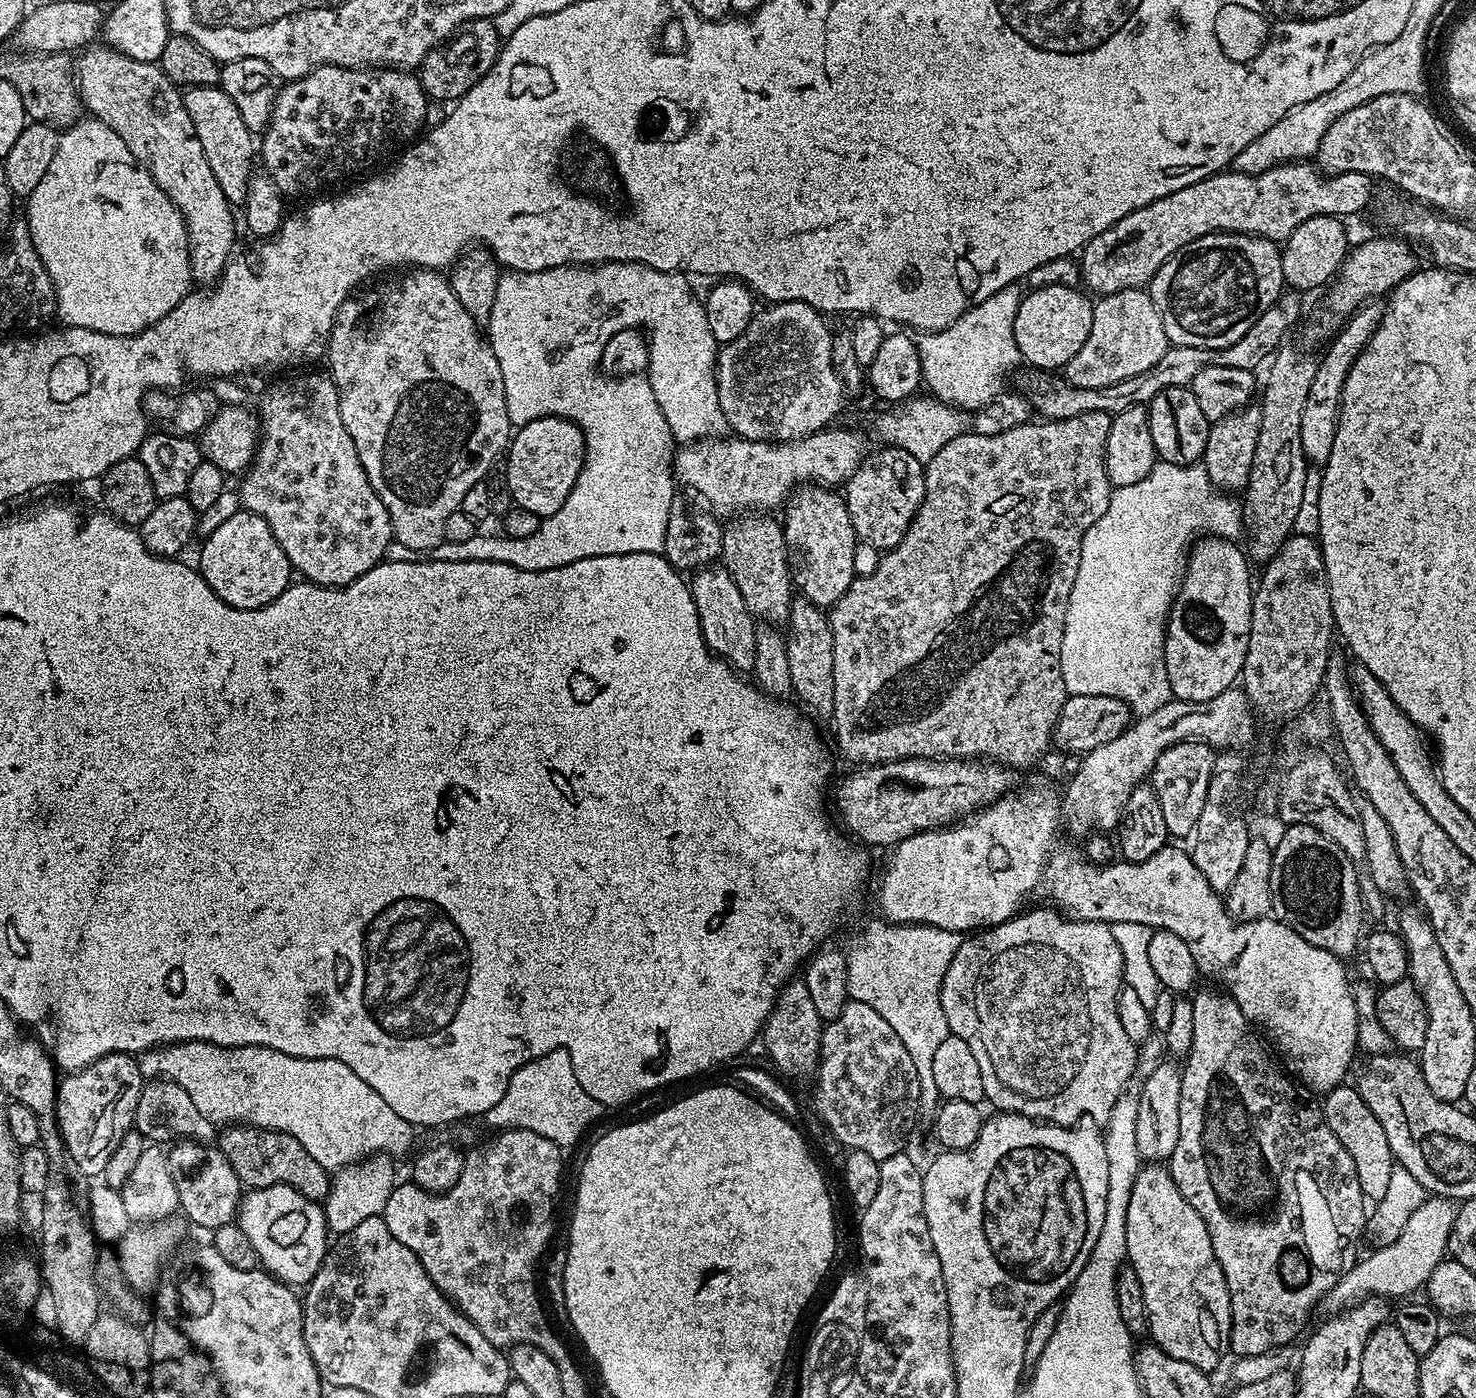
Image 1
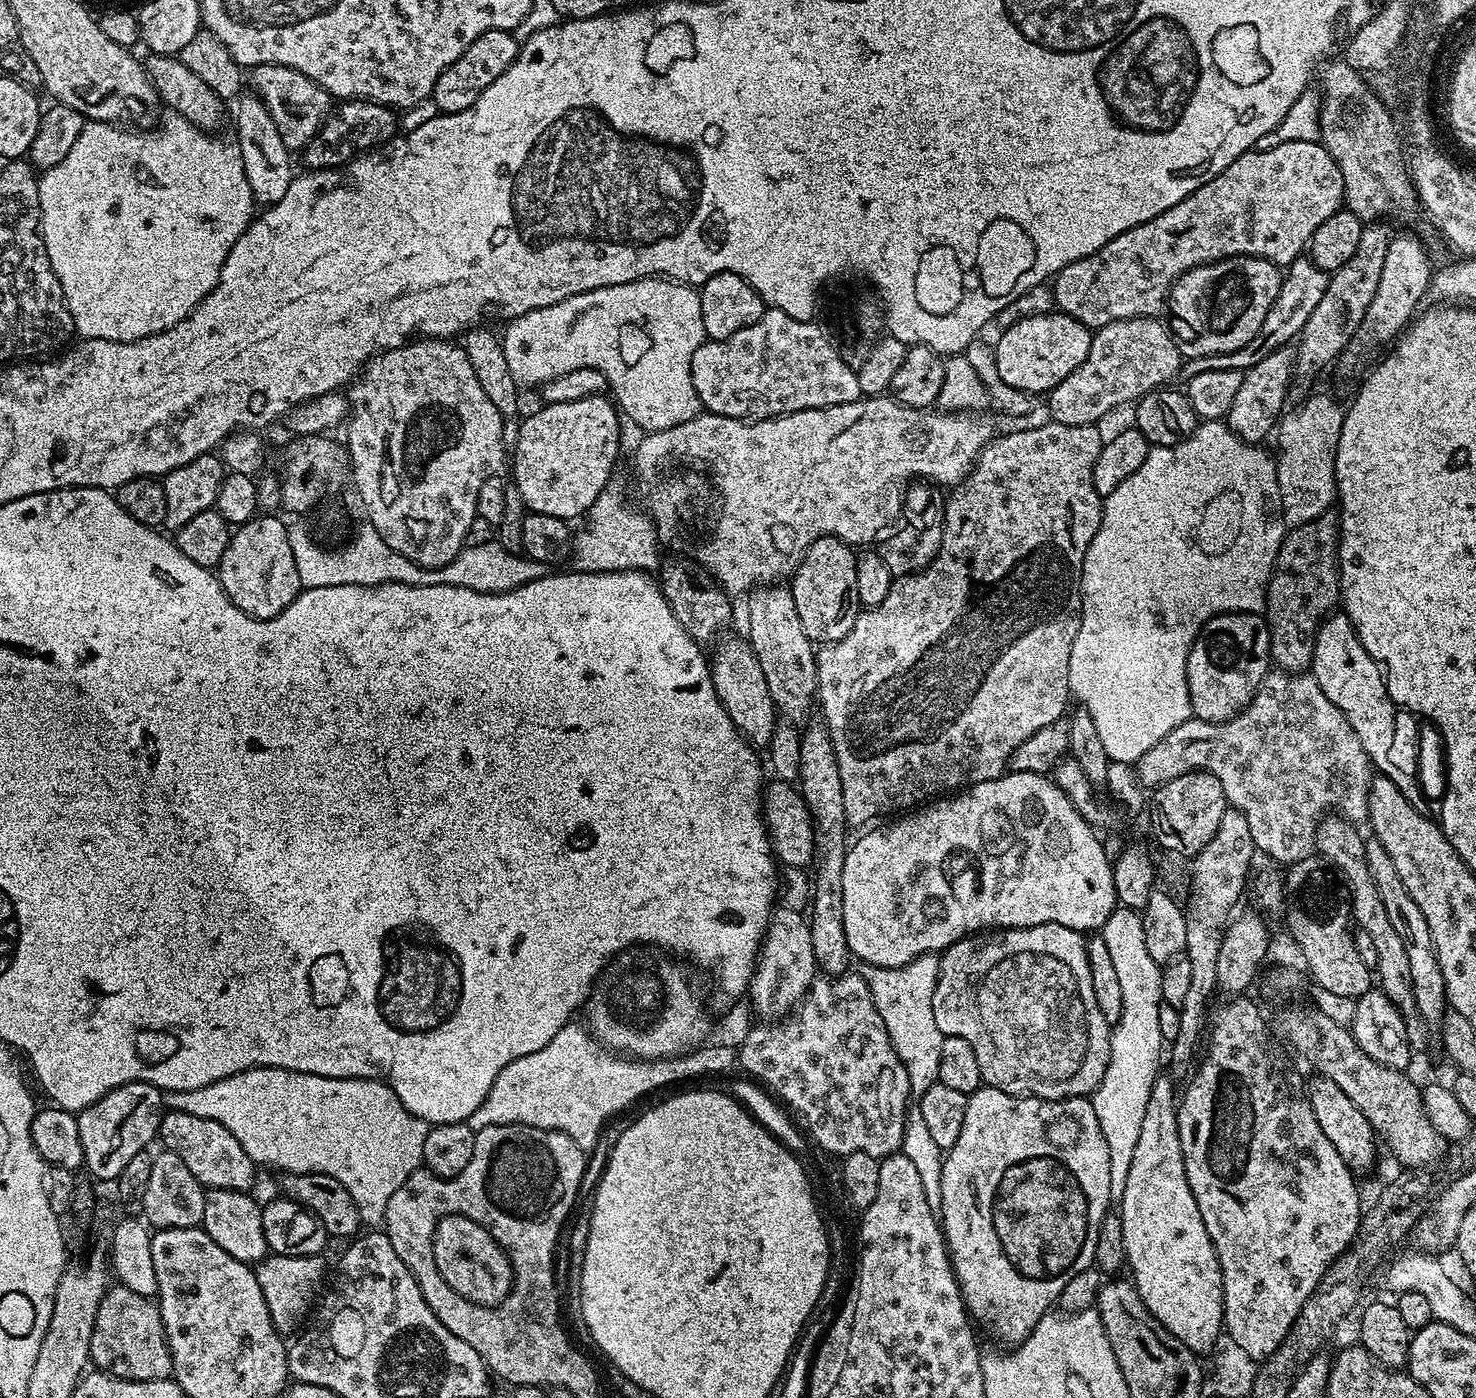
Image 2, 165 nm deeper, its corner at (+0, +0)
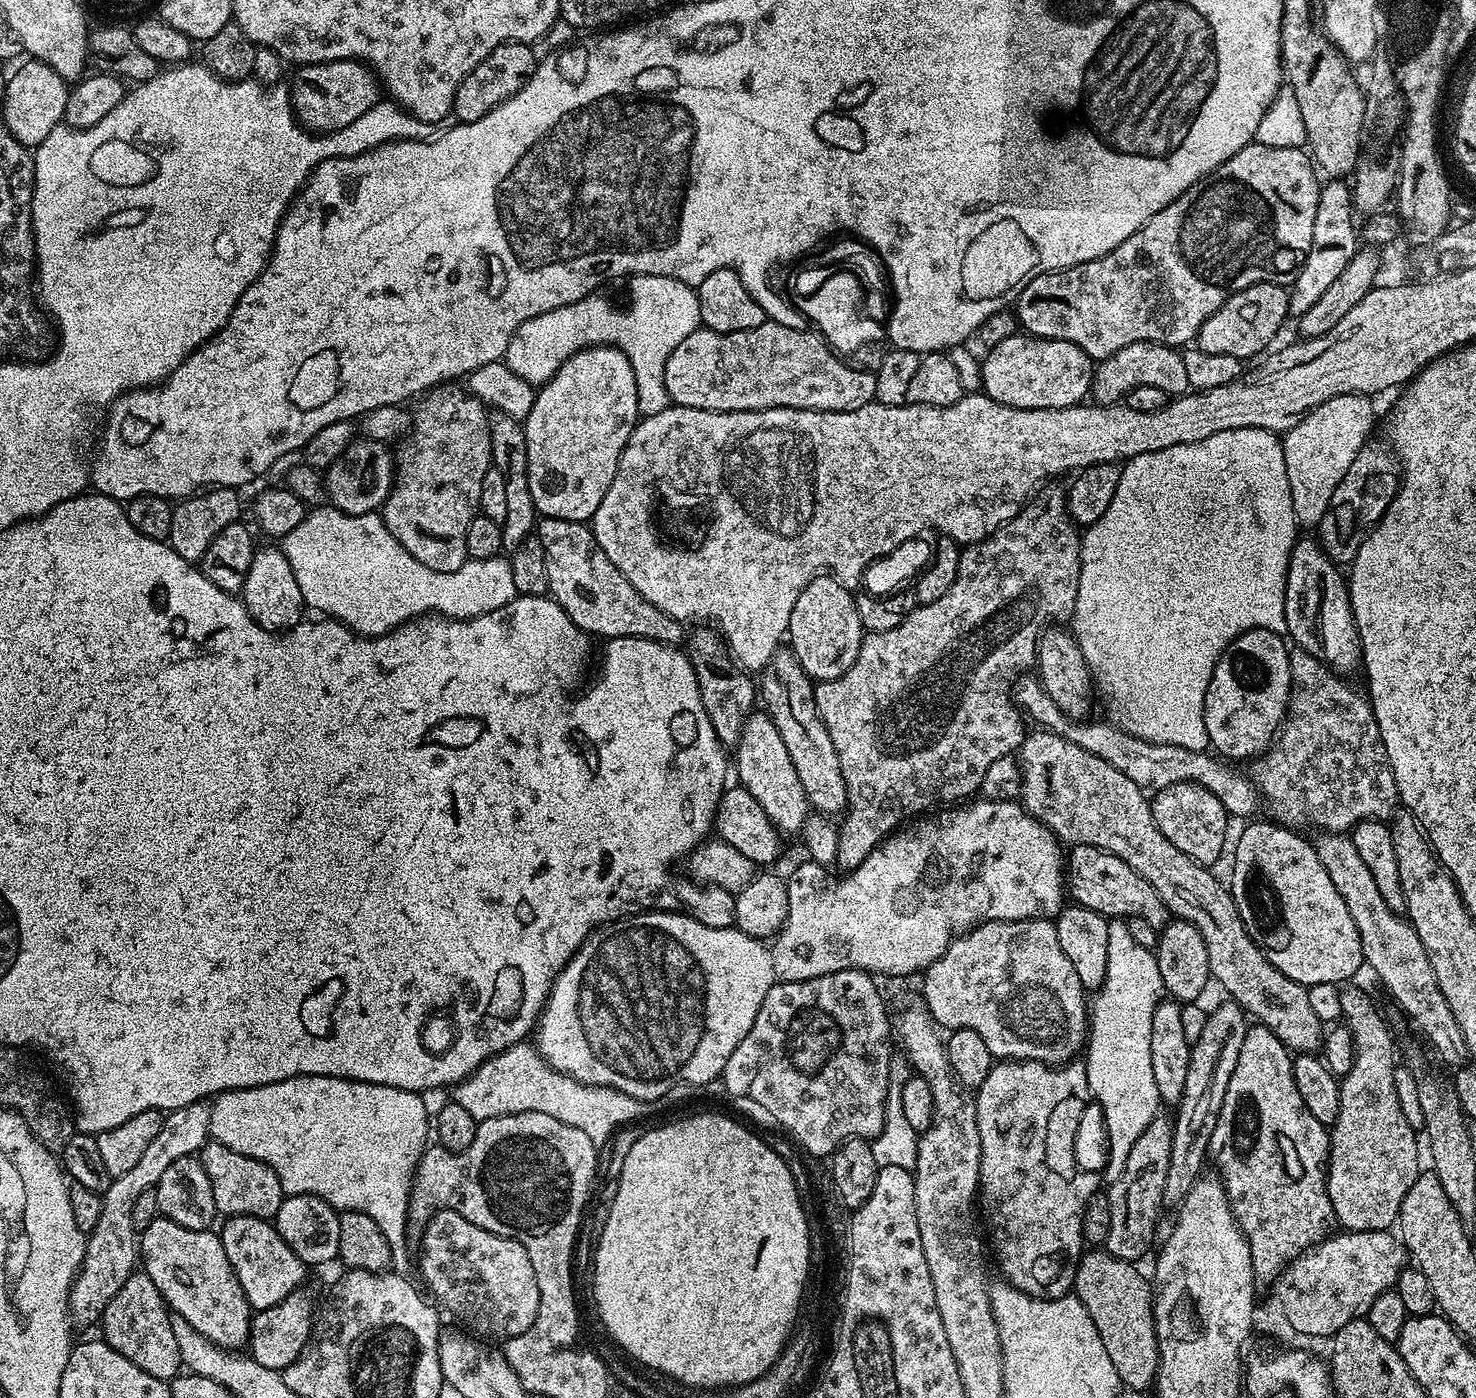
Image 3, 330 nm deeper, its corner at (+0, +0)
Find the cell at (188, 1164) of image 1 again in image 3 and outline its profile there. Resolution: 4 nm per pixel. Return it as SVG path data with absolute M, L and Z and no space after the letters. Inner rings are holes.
M230 1216L223 1223L224 1229L219 1229L218 1232L222 1250L226 1250L226 1258L230 1258L230 1266L234 1266L234 1274L242 1286L242 1294L246 1294L246 1302L252 1309L260 1312L276 1306L303 1285L300 1283L304 1280L306 1265L297 1258L294 1250L290 1250L290 1246L286 1246L286 1242L278 1234L275 1223L253 1216Z

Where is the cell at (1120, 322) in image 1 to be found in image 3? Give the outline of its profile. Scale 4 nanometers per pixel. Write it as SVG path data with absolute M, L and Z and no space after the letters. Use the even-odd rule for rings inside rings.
M1138 343L1126 346L1118 350L1118 354L1095 365L1090 396L1097 404L1114 404L1123 401L1128 392L1138 386L1158 386L1158 390L1168 393L1172 398L1185 395L1189 387L1183 355L1165 344Z

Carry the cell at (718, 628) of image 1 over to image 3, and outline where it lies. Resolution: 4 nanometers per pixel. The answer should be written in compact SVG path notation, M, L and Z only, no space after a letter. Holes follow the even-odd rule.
M763 710L753 711L740 735L740 741L734 746L734 776L739 787L750 790L754 798L758 798L758 806L766 812L776 831L785 837L803 833L804 823L810 811L806 798L806 790L802 790L802 782L798 782L798 773L794 771L794 762L790 762L790 754L778 734L778 726Z

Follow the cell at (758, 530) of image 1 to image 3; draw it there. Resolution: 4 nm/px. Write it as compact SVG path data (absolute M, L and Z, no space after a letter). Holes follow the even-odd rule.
M781 647L772 655L771 664L759 673L758 696L763 711L768 713L774 726L778 726L778 734L790 754L790 762L794 762L794 771L798 773L798 782L802 782L802 790L806 790L809 805L829 818L839 817L847 809L848 791L838 762L838 750L834 750L834 742L830 742L830 734L816 711L814 682L802 670L791 647Z

